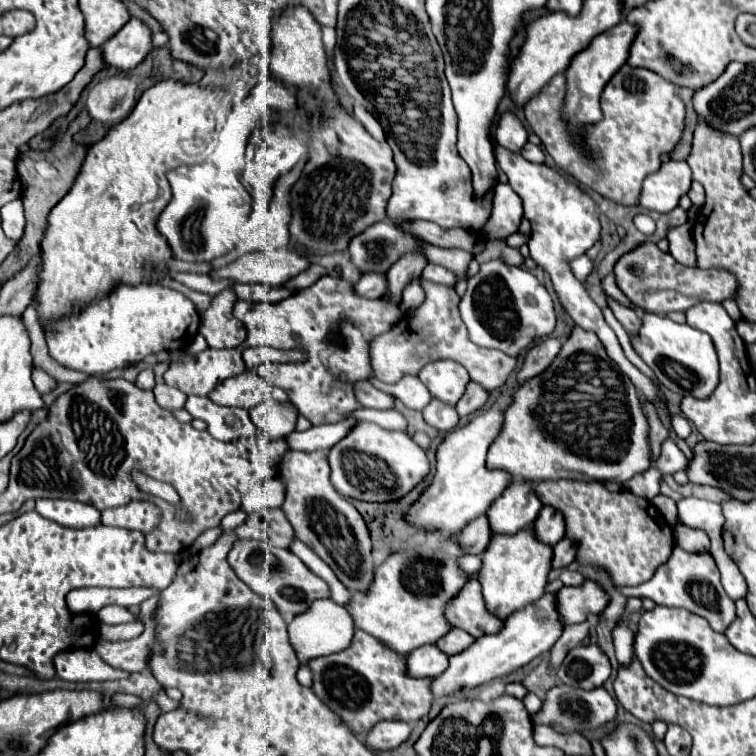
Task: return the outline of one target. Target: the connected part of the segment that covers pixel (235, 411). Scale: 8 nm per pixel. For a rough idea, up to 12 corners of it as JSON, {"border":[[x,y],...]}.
{"border":[[187,396],[185,410],[213,438],[258,438],[249,412]]}

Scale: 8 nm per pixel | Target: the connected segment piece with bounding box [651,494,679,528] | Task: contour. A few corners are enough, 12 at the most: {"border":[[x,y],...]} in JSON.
{"border":[[659,494],[651,504],[669,526],[679,523],[675,500]]}

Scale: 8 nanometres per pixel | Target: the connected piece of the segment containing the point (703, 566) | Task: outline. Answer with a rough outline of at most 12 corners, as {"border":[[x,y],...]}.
{"border":[[675,548],[628,598],[685,608],[725,632],[737,618],[711,554]]}

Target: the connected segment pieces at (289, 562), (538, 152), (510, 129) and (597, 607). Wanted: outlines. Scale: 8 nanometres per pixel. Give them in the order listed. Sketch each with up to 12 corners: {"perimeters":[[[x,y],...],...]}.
{"perimeters":[[[235,540],[229,566],[281,614],[329,586],[291,550]],[[531,142],[523,146],[521,156],[537,162],[545,160],[545,154],[539,146]],[[511,112],[495,128],[497,142],[521,150],[527,142],[523,122]],[[595,584],[557,592],[565,626],[601,614],[609,596]]]}

